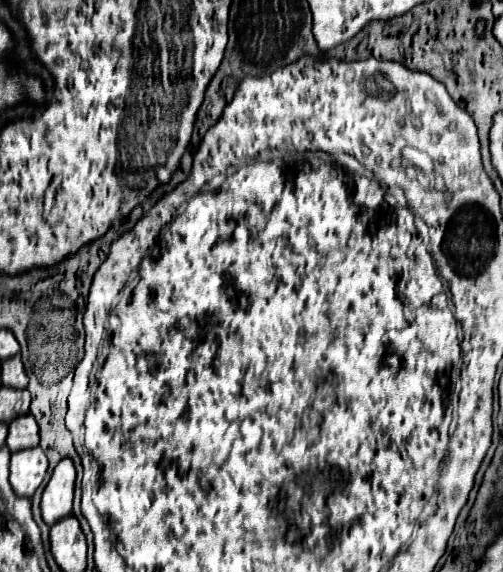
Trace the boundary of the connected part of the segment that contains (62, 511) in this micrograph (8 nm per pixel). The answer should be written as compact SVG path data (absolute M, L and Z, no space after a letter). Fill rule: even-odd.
M64 458L52 472L44 494L42 494L42 520L52 526L72 512L74 496L74 464L70 458Z

